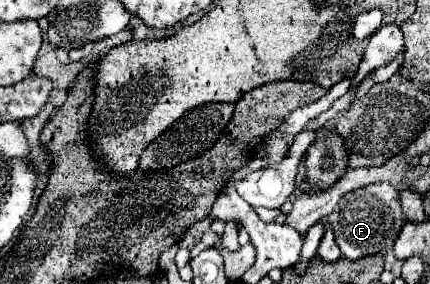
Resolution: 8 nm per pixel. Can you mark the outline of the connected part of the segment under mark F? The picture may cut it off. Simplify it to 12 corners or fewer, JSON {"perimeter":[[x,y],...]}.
{"perimeter":[[390,183],[354,189],[328,217],[342,255],[392,249],[404,225]]}

